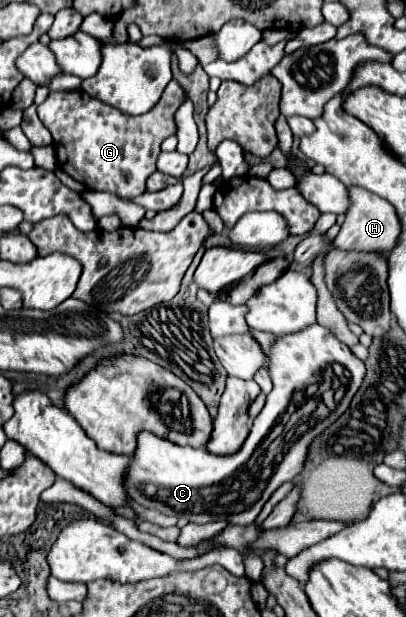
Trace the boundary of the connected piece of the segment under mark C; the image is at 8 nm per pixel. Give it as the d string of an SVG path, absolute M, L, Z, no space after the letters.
M318 322L308 326L306 330L276 338L276 342L270 346L268 360L270 360L268 370L274 388L266 396L266 406L254 420L254 426L240 452L232 456L214 456L204 448L178 446L154 434L142 432L138 436L130 466L124 474L126 496L144 508L158 510L160 514L166 516L188 518L190 522L196 524L212 520L228 520L232 524L252 524L258 518L262 506L272 496L272 492L278 490L284 482L290 482L304 468L312 438L316 438L324 428L328 428L350 406L352 396L358 392L362 378L366 376L364 362L358 360L352 354L352 350L332 334L328 326L322 326Z

